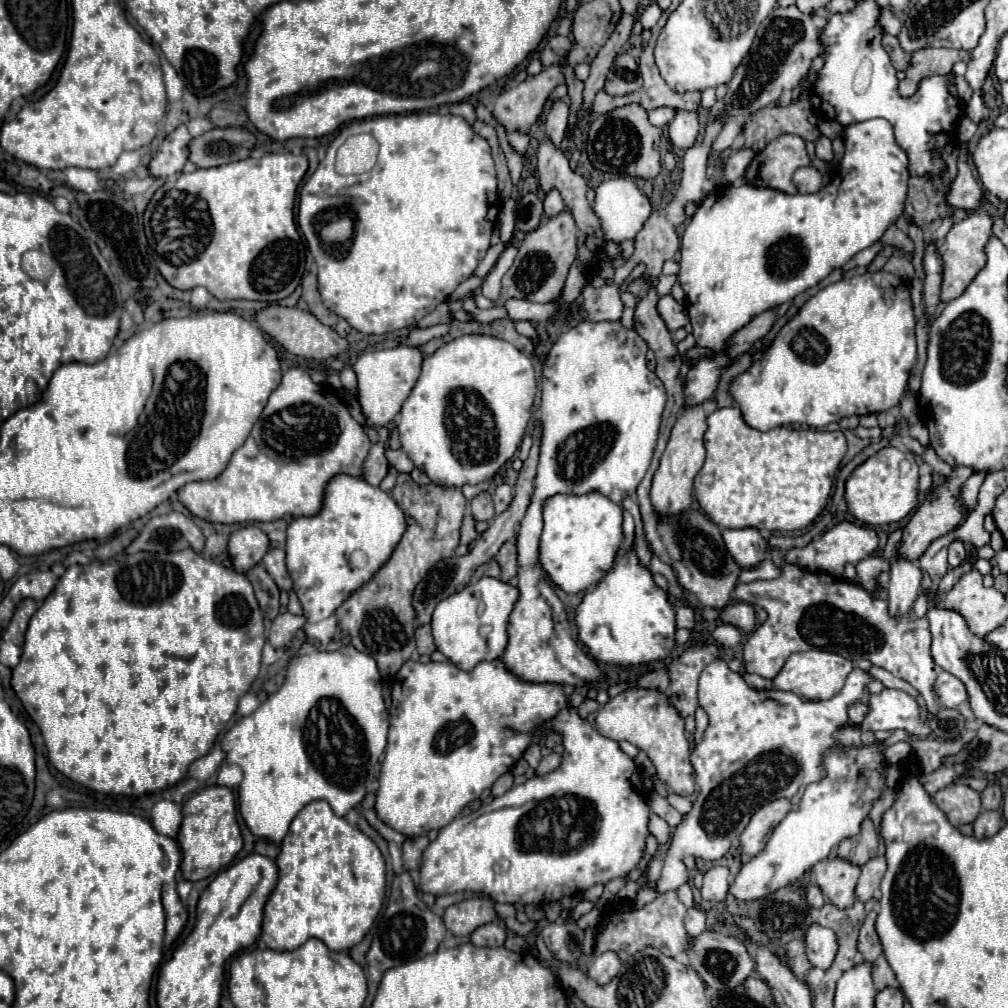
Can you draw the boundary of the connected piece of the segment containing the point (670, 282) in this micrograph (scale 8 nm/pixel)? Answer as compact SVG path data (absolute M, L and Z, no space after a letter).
M660 274L658 276L658 284L656 284L656 290L658 290L658 294L660 296L664 296L664 294L670 294L670 290L672 290L672 286L676 284L676 276L666 276L666 274Z

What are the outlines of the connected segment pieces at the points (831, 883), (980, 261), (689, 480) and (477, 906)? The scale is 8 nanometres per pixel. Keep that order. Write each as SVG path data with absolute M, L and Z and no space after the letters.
M840 856L822 860L812 868L812 878L826 892L828 900L838 908L848 908L856 902L856 882L860 876L860 866L846 862Z
M974 212L950 228L944 242L936 248L942 260L942 288L940 288L942 302L950 302L956 296L960 296L970 284L970 280L974 280L974 276L980 272L980 268L986 262L984 246L990 236L992 236L992 218L988 214Z
M704 404L682 406L682 410L676 418L676 424L672 428L668 446L660 458L660 466L652 478L650 500L652 500L652 506L658 514L670 516L670 514L678 514L678 512L684 512L690 508L694 476L698 474L698 470L702 468L702 462L704 462L704 442L702 442L704 432L706 432Z
M470 898L462 900L454 906L448 906L442 912L444 926L454 936L468 936L478 926L484 926L488 922L496 920L496 910L492 900L484 898Z

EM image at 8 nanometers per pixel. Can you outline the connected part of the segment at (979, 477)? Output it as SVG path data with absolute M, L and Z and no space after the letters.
M976 472L972 474L960 488L960 500L966 508L966 512L972 512L976 508L976 498L978 498L978 490L984 482L984 472Z

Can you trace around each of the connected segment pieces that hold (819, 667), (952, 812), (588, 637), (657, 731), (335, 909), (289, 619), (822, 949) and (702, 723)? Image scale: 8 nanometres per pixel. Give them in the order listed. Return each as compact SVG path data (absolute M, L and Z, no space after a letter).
M824 650L796 652L788 658L782 672L772 680L772 686L776 690L790 690L806 700L830 700L832 696L836 696L836 692L840 692L852 668L854 668L852 660L836 656L834 652L824 652Z
M950 784L934 794L934 802L952 826L970 824L980 814L980 794L966 784Z
M632 548L628 554L620 550L614 568L596 584L596 588L590 588L586 592L582 604L576 610L576 626L580 640L590 648L596 660L608 664L622 664L622 666L640 666L670 656L670 650L674 648L674 632L676 632L674 614L676 608L668 602L668 594L654 584L650 570L640 566L636 550Z
M650 688L624 690L596 712L596 728L610 740L628 740L644 750L656 768L656 776L676 794L694 792L694 768L690 764L690 742L684 736L684 720L666 694Z
M326 800L304 806L290 824L276 856L278 884L264 904L260 940L272 950L296 950L308 938L322 940L330 950L350 950L358 944L378 916L386 870L378 846L336 816Z
M284 612L284 614L278 614L274 620L272 620L272 628L268 632L268 642L274 646L274 648L284 648L288 646L288 642L296 636L296 632L302 630L304 626L304 616L294 616L290 612Z
M812 924L806 932L804 944L806 944L808 960L818 968L828 970L830 964L834 962L836 952L838 952L836 934L830 928L824 928L820 924Z
M698 708L696 710L696 732L694 732L694 742L696 744L700 742L700 736L706 730L706 726L708 726L708 716L706 716L706 712L702 708Z

